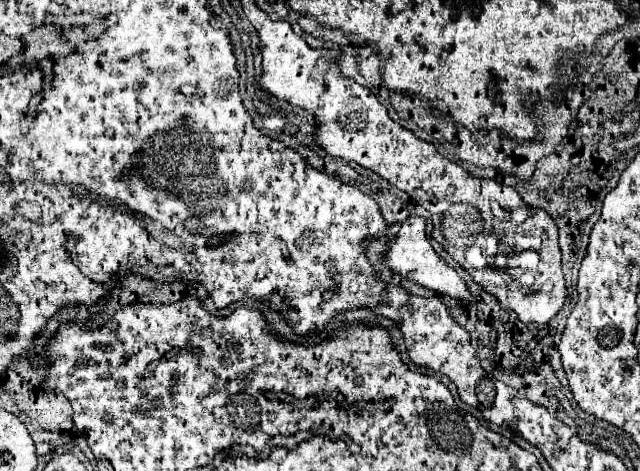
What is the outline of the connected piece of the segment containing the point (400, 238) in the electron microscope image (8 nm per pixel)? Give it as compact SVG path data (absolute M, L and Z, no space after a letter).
M410 216L404 224L402 224L402 230L398 232L396 240L388 244L388 252L386 252L386 264L400 272L404 278L412 280L412 282L418 282L422 284L424 288L430 288L430 290L436 290L440 294L446 294L450 298L456 298L456 300L462 300L462 302L470 302L470 304L476 304L478 302L478 296L474 296L470 292L470 288L466 286L466 282L458 276L458 272L448 266L448 262L444 258L440 258L428 236L426 236L426 220L420 218L420 216Z

